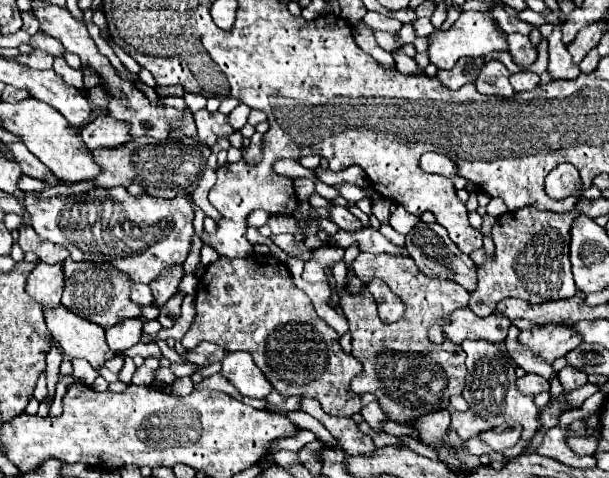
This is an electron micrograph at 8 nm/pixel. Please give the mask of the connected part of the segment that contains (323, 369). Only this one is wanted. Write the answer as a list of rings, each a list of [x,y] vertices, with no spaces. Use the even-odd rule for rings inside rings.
[[[250,255],[246,259],[226,259],[220,257],[216,263],[208,265],[200,277],[195,294],[196,314],[190,329],[182,337],[184,349],[194,349],[202,341],[212,341],[226,351],[248,351],[254,363],[264,371],[270,385],[282,397],[314,397],[320,401],[328,415],[354,415],[368,401],[356,401],[348,395],[350,379],[362,371],[362,365],[338,345],[338,333],[328,327],[316,313],[308,295],[298,289],[292,281],[288,267],[272,255]]]

